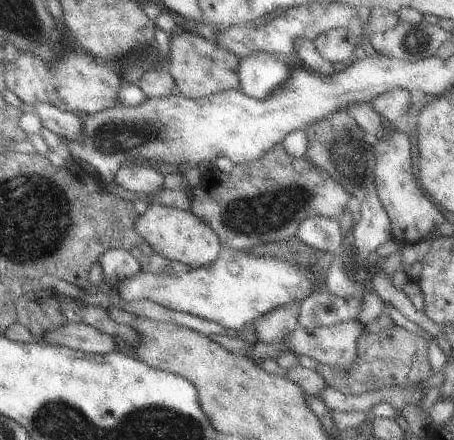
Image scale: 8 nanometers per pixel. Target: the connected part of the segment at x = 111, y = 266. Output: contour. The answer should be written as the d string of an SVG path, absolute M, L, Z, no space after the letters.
M126 248L108 250L99 262L103 269L103 281L108 288L112 287L114 291L117 291L118 282L138 273L141 269L140 260L133 257L130 250Z

